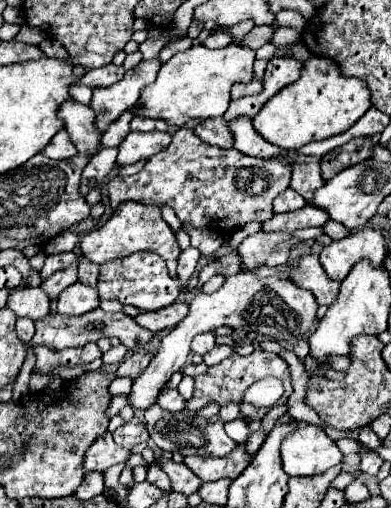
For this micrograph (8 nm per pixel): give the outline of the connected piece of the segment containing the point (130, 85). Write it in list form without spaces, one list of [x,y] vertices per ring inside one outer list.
[[[159,56],[151,60],[143,60],[135,70],[127,70],[125,78],[117,82],[113,88],[93,90],[91,106],[97,112],[97,128],[105,132],[105,128],[111,122],[115,122],[125,110],[129,110],[139,100],[141,90],[147,84],[153,84],[159,66],[161,66]]]

